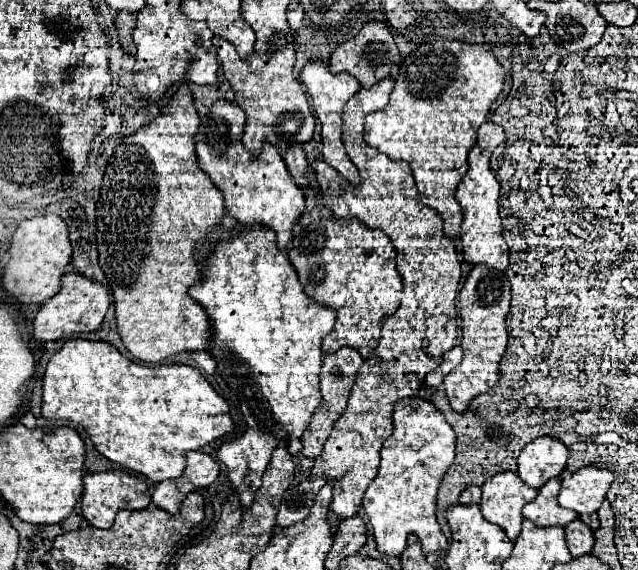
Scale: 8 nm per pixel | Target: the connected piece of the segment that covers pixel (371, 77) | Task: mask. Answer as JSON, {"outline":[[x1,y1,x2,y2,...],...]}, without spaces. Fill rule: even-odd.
{"outline":[[369,21,365,23,359,33,355,37,351,37,349,41,345,41,343,45,339,45,331,57,329,57,329,69,331,73,341,73,341,71,349,71,359,83,363,83,365,87,373,85,375,81,393,75,395,67,399,65,401,55,399,49,395,47,395,37,391,35,391,31,387,29,387,25,383,21]]}

